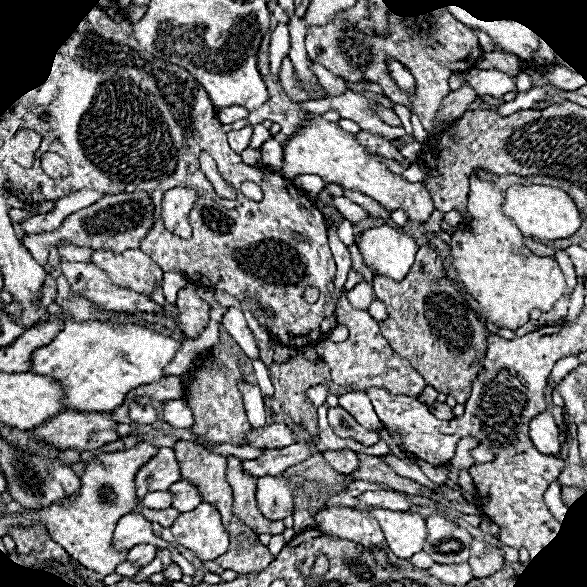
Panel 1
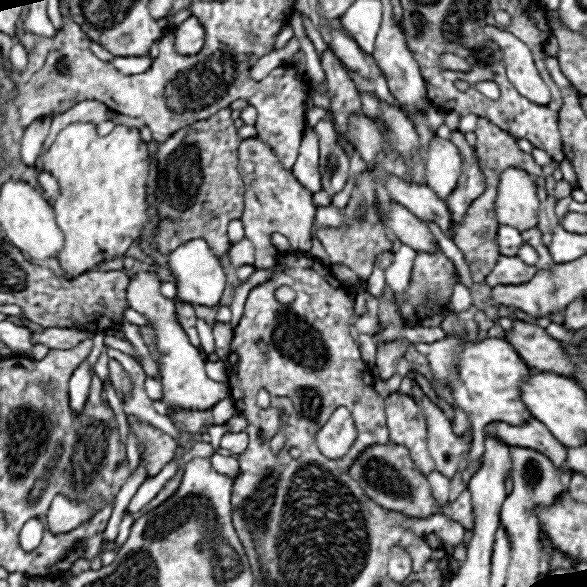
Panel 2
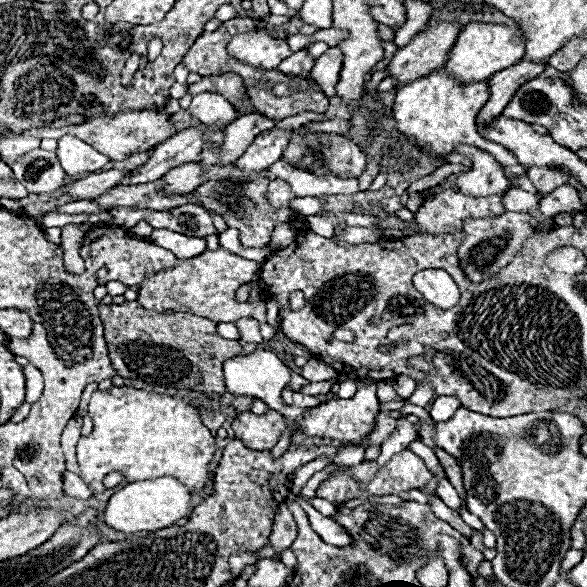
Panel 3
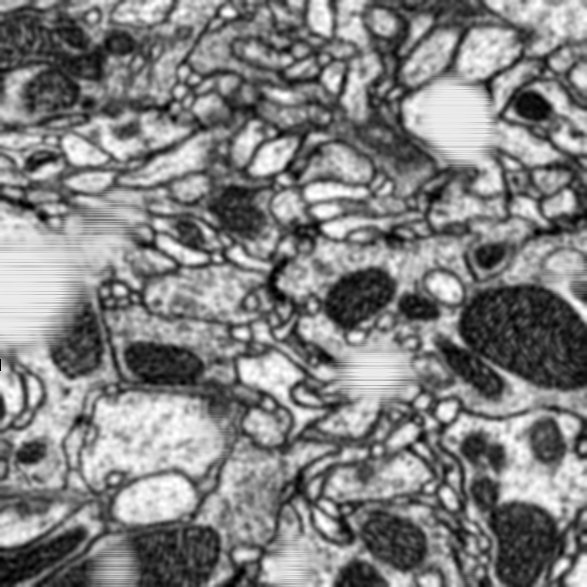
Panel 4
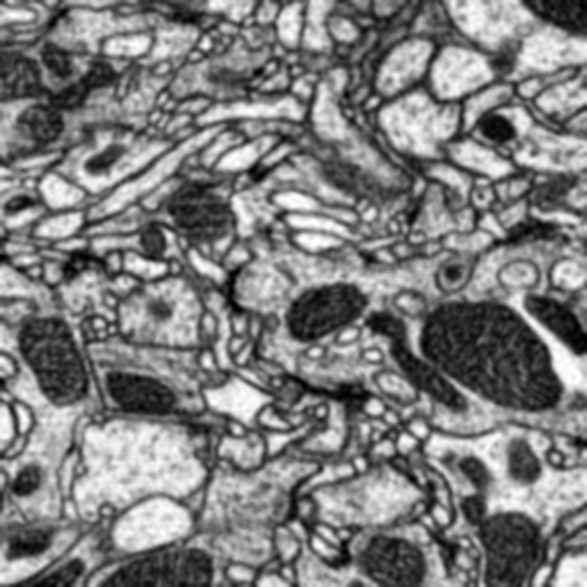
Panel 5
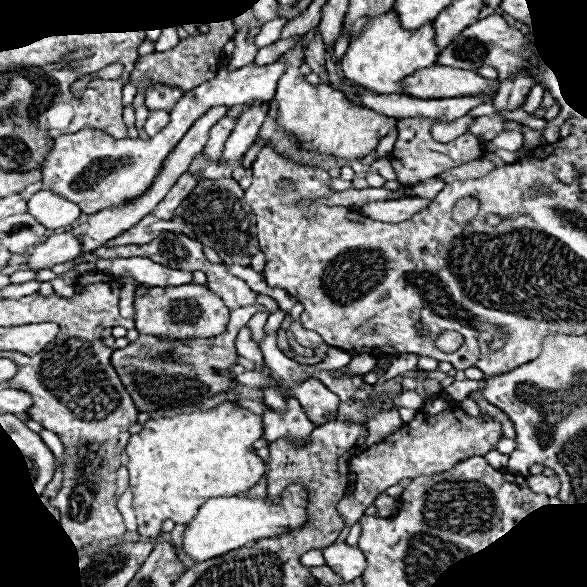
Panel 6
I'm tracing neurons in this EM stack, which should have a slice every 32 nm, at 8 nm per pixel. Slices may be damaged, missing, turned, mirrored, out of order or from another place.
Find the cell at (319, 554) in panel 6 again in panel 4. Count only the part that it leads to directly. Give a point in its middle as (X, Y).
(243, 554)

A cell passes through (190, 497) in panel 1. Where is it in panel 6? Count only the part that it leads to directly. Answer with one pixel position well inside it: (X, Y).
(243, 57)

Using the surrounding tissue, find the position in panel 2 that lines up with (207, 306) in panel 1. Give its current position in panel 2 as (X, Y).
(376, 351)

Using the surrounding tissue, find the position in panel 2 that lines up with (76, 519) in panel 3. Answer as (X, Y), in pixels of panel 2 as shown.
(2, 151)

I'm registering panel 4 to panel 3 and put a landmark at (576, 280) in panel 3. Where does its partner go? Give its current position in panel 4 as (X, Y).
(580, 282)

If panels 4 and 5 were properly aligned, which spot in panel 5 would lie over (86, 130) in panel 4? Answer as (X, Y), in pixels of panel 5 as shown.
(65, 168)

